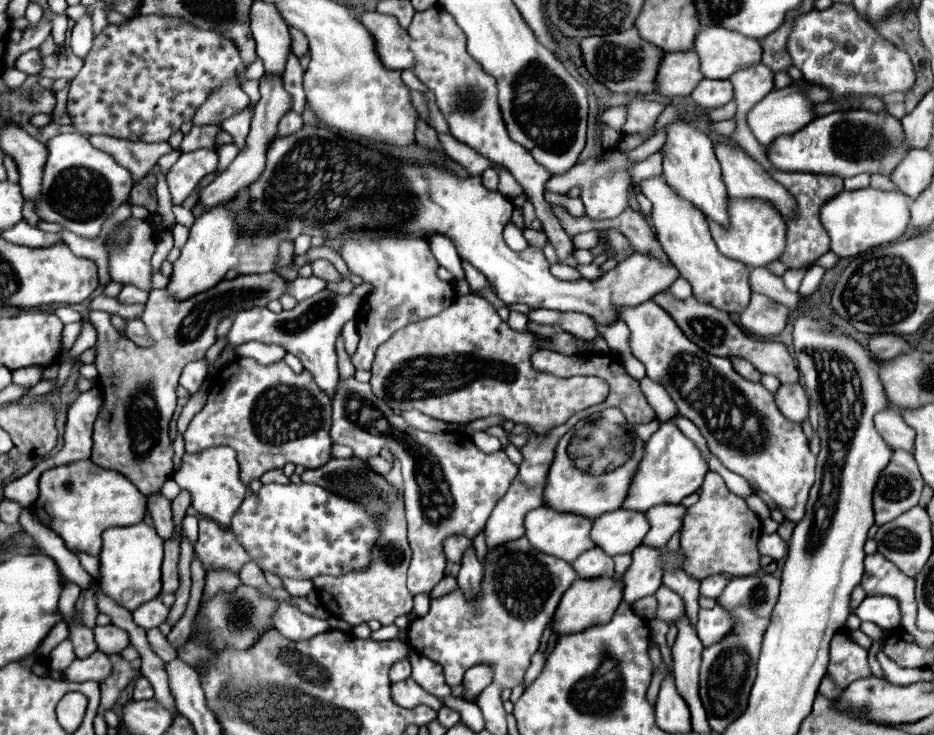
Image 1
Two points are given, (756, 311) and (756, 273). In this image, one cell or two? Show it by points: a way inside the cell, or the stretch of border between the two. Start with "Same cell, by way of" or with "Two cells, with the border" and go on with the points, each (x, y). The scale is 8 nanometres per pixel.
Two cells, with the border (752, 293), (764, 294), (765, 296), (771, 297), (771, 300), (774, 300), (776, 303), (782, 304), (784, 307), (789, 308), (790, 311)

